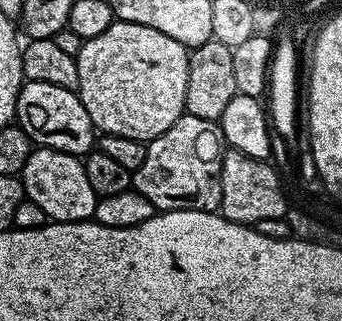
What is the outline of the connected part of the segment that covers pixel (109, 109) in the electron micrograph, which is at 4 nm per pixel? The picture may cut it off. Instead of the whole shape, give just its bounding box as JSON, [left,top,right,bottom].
[76,20,189,142]

